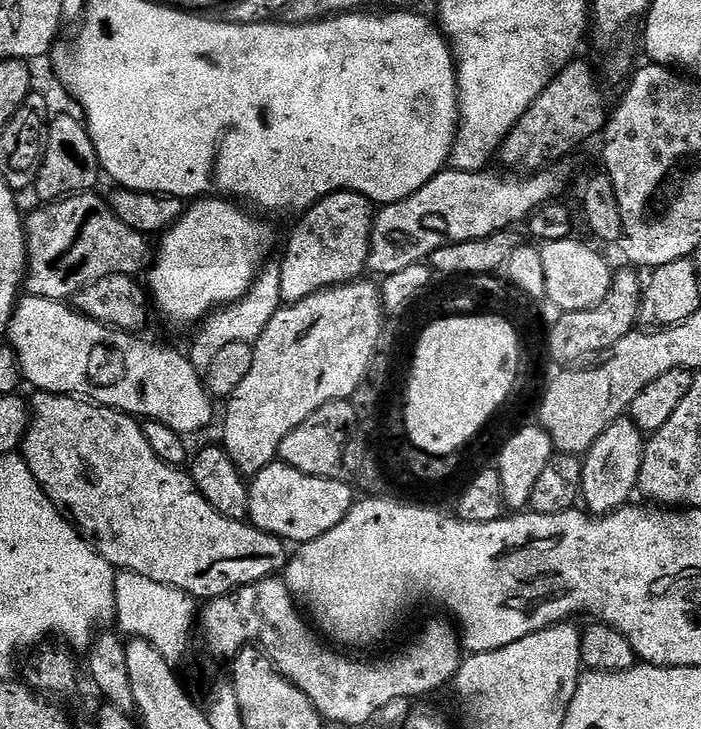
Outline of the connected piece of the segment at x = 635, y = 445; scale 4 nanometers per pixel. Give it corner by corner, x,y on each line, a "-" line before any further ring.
621,418
614,421
598,439
592,443
583,457
584,487
582,500
589,513
606,516
609,512
615,512
617,508
623,508
628,500
637,491
640,482
640,471
644,462
645,433
640,431
630,418

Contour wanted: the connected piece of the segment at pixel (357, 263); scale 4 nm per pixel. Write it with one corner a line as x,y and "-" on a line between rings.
332,192
307,209
293,226
288,236
288,245
284,248
284,257
278,260
283,303
302,302
302,298
310,298
310,294
318,294
327,288
336,288
339,284
351,284
353,280
361,279
368,268
373,219
373,201
367,200
360,192

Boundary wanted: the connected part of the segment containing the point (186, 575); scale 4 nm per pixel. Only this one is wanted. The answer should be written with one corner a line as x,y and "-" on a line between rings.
37,391
35,395
36,397
31,397
30,400
32,419
28,435
22,445
22,459
27,464
30,474
34,474
34,478
50,498
50,502
54,502
58,511
67,516
80,529
80,535
85,540
89,540
93,548
98,550
98,554
102,554
102,558
106,558
106,562
110,562
113,568
142,574
142,578
150,578
159,584
169,584
170,587
187,592
189,596
199,598
204,602
213,600
216,596
226,596
230,592
235,592
237,588
243,588
246,584
271,579
275,574
283,573
287,569
290,552
289,549
284,549
287,548
285,541
252,527
251,523
231,520
218,514
218,510
214,510
214,506
210,506
210,502
206,502
206,498
202,498
202,494
196,489
196,484
187,471
162,462
162,458
158,458
158,454
154,454
141,421
137,417
120,412
116,408
103,408
102,405
93,404
84,398
59,396
53,392
42,391

